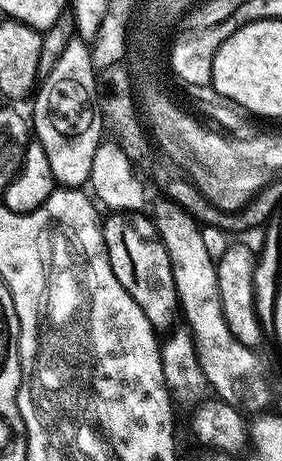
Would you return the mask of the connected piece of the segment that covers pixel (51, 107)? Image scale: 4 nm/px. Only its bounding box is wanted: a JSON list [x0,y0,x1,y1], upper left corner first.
[30,39,102,189]

